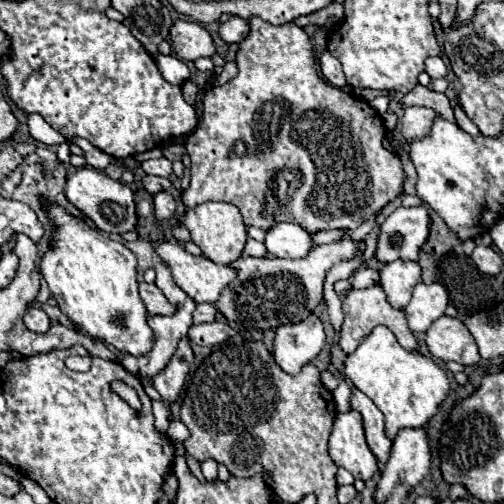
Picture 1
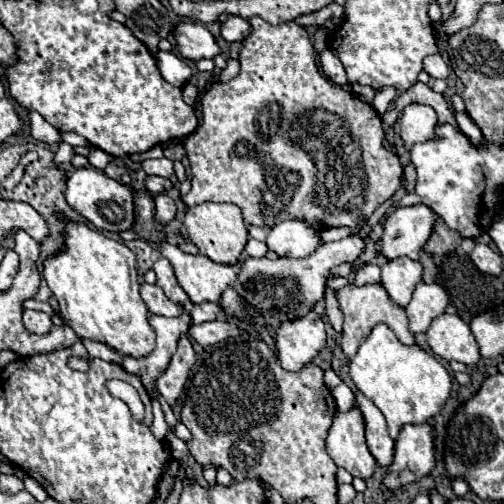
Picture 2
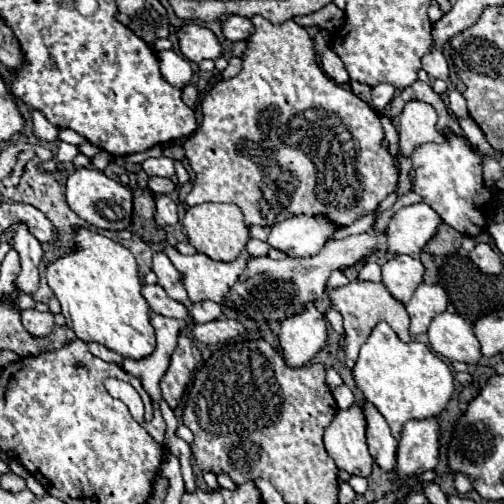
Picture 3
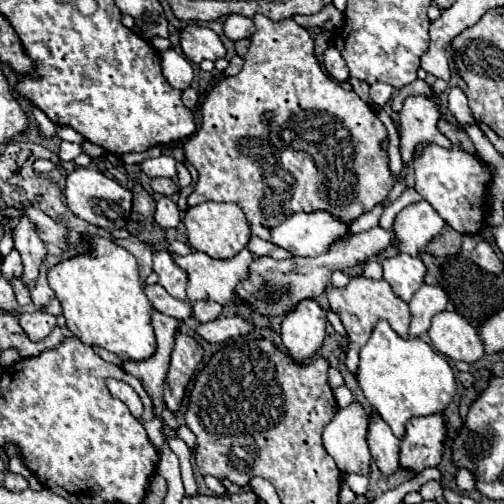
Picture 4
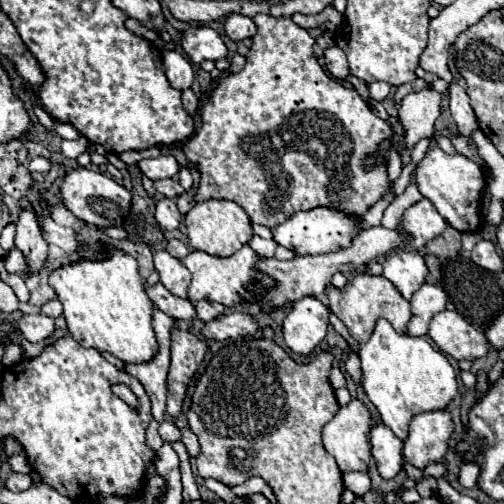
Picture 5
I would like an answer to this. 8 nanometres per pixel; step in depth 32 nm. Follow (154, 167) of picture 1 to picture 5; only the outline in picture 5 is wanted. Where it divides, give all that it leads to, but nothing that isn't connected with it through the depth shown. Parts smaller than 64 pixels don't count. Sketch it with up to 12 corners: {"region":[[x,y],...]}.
{"region":[[174,156],[138,162],[152,182],[178,174]]}

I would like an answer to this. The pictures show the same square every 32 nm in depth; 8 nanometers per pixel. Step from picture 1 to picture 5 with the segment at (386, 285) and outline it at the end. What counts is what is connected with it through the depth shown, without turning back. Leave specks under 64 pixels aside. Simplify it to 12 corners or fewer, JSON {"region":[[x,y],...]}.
{"region":[[398,250],[384,276],[410,298],[428,268],[420,252]]}

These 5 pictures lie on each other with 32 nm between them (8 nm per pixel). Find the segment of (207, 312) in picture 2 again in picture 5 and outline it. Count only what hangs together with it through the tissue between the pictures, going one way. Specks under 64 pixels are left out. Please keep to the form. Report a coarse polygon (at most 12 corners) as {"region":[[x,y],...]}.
{"region":[[200,300],[194,304],[198,318],[210,322],[224,312],[222,304]]}

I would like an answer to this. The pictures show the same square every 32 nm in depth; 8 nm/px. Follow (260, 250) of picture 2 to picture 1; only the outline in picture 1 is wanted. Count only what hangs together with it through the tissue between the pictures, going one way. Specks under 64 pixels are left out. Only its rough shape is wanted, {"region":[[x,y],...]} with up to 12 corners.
{"region":[[250,238],[246,242],[246,256],[266,256],[262,242]]}

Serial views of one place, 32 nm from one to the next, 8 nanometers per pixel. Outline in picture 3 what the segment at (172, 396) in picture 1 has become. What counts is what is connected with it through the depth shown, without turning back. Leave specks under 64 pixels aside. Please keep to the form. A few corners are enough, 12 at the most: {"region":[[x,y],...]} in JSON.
{"region":[[180,334],[160,384],[172,410],[184,394],[202,354]]}

